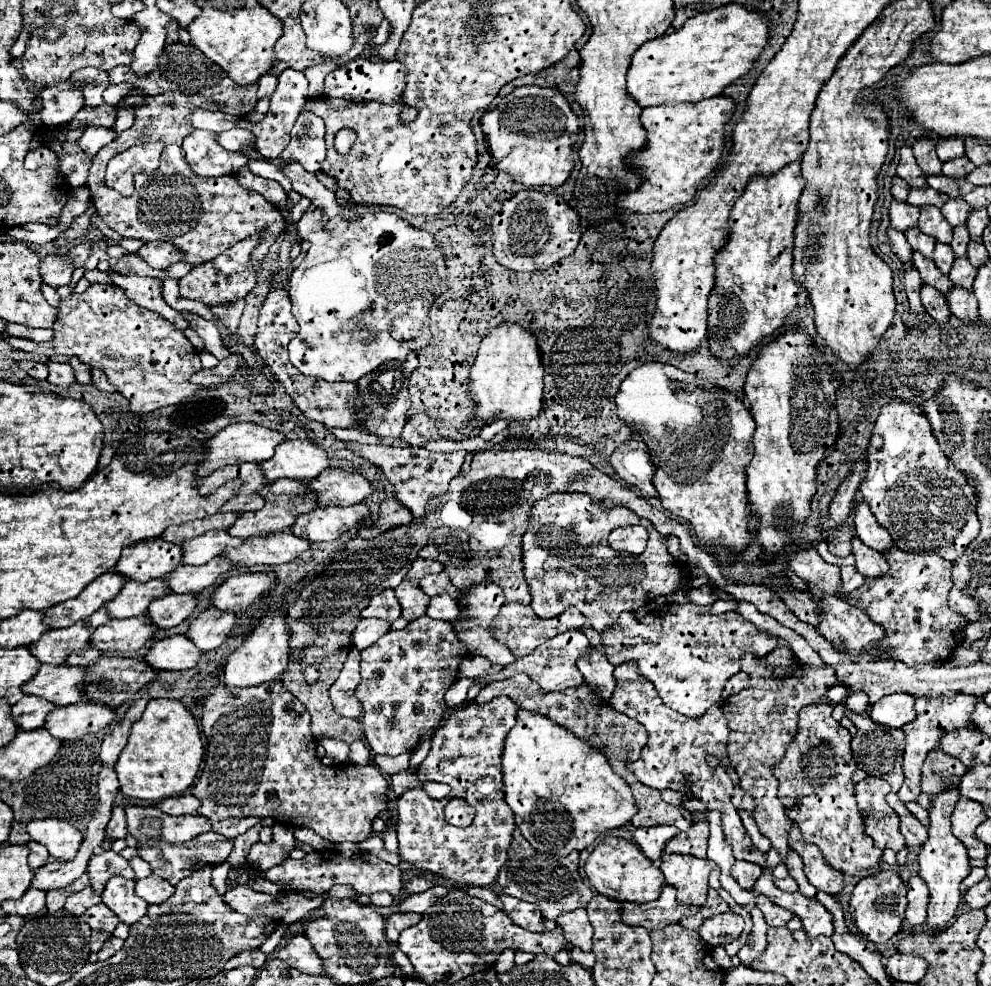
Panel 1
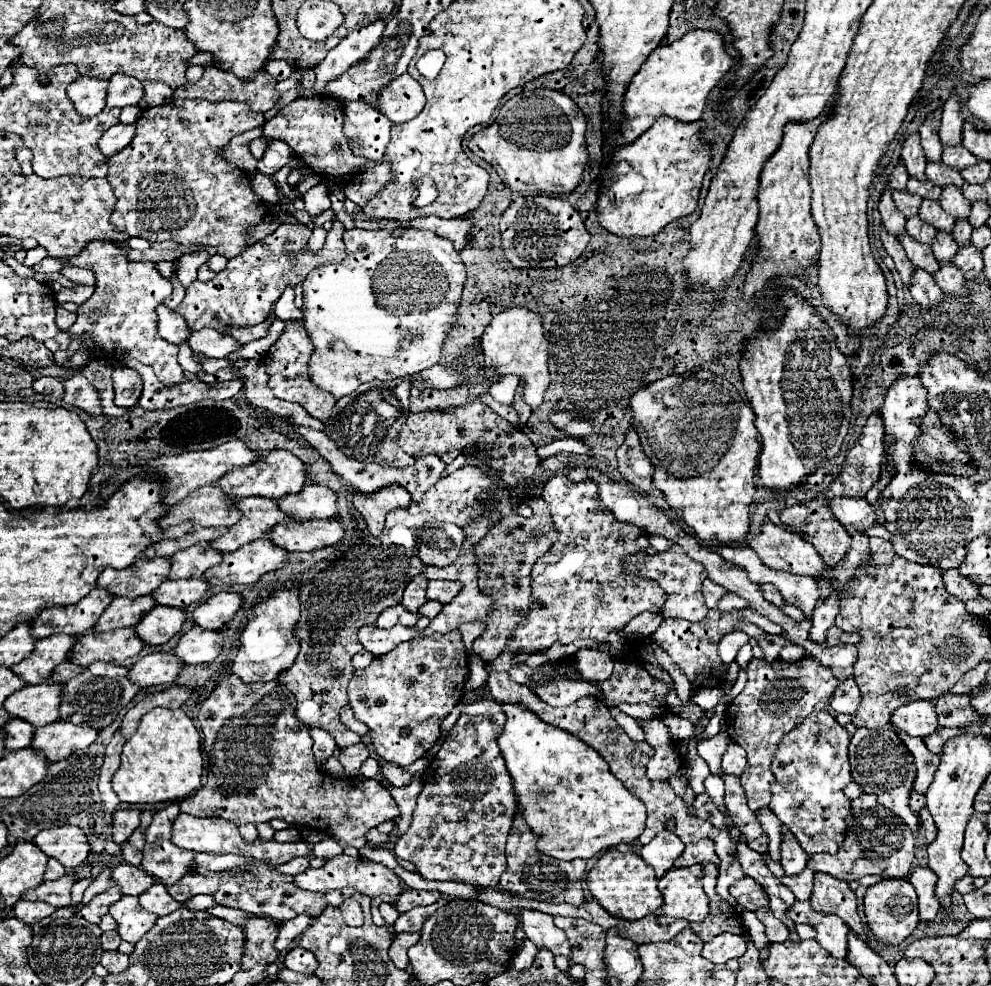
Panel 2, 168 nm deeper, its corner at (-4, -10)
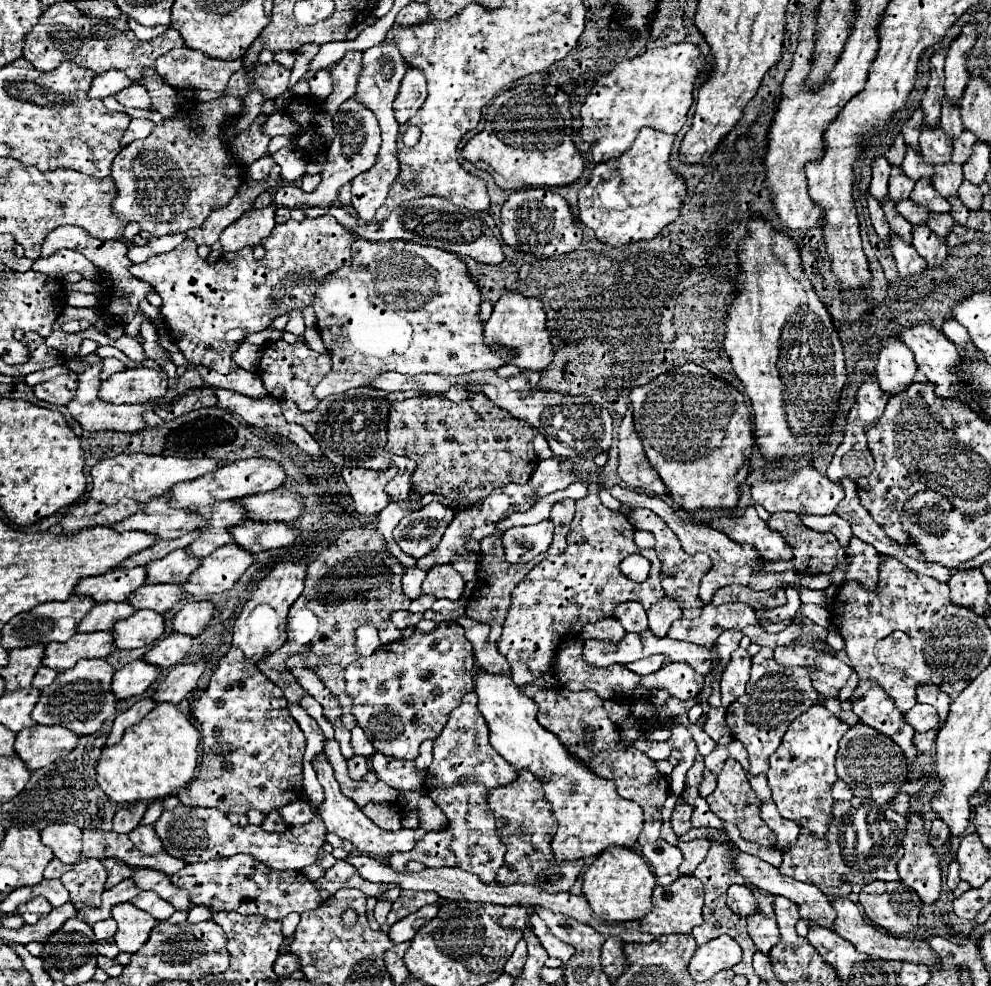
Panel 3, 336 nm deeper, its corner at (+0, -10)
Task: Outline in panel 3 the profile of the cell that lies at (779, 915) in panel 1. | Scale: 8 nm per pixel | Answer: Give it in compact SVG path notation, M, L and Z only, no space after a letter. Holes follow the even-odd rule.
M772 908L768 912L760 910L752 916L748 916L748 934L762 954L768 954L772 950L772 946L778 944L780 932L778 932L778 924L776 924Z

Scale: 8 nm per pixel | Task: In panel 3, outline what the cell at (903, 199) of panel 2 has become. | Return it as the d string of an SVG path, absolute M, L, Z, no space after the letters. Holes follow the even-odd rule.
M892 166L890 180L888 180L888 196L894 202L898 202L898 200L904 200L904 198L910 198L912 188L914 188L912 178L908 178L904 174L904 170L900 170L900 166Z

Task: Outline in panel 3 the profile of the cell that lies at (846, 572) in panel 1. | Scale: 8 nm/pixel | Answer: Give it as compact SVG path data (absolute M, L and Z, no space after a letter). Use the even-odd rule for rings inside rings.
M762 648L752 658L752 676L748 680L746 694L726 708L726 720L732 730L732 736L740 740L750 754L750 774L768 772L768 758L780 746L790 722L794 722L816 702L818 692L812 688L810 668L776 666L774 652L770 648Z

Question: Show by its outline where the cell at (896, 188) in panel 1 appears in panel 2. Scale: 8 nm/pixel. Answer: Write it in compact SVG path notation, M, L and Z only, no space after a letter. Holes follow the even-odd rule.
M900 162L900 164L894 168L892 176L890 176L890 188L892 188L892 190L906 190L906 182L908 182L908 178L910 178L910 176L908 176L904 164Z

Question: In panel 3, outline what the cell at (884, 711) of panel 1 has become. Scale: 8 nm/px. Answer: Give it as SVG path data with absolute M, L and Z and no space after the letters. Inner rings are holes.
M916 704L910 712L904 714L906 722L916 730L916 732L928 732L934 730L940 724L938 712L930 704Z

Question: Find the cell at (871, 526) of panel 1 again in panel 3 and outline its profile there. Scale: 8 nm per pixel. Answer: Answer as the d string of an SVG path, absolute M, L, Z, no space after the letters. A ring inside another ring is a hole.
M800 468L796 470L790 478L780 478L780 480L758 480L750 486L752 500L754 504L760 504L766 508L770 514L788 510L796 514L832 514L838 506L838 502L844 498L844 488L840 482L832 482L826 474L818 472L816 468Z

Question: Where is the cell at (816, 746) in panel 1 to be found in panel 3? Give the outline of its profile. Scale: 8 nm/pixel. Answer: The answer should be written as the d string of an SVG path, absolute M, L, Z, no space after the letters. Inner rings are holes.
M814 704L804 716L796 718L782 738L778 750L770 756L768 784L772 790L772 800L784 818L794 820L802 828L808 828L816 836L824 836L832 820L832 784L836 782L834 758L838 752L838 742L850 726L826 710L822 704Z

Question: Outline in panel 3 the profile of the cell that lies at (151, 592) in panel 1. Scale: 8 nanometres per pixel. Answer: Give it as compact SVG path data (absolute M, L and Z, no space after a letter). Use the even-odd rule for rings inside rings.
M104 602L96 604L76 628L78 632L98 632L98 630L112 630L116 620L128 618L134 608L128 602Z

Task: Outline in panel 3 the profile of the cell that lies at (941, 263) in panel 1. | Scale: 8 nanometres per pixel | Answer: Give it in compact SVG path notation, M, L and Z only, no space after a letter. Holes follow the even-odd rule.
M930 212L930 218L928 218L928 226L934 234L938 234L940 238L946 238L954 226L954 220L950 214L936 214L936 212Z

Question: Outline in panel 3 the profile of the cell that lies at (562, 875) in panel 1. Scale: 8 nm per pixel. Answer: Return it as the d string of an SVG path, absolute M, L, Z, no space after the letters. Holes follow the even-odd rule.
M530 770L518 772L518 778L508 786L498 786L488 794L488 810L496 818L502 842L506 844L506 858L498 870L496 882L500 884L534 884L546 892L568 892L576 882L584 860L556 860L550 848L552 834L556 834L558 822L554 820L552 808L548 806L540 778Z

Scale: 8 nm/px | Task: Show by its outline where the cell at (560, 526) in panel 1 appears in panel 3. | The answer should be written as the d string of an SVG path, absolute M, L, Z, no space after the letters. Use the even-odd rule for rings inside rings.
M590 484L590 496L586 496L582 500L576 500L576 516L574 516L572 528L568 532L568 548L566 548L566 552L560 554L560 556L544 558L512 590L510 610L506 614L504 630L502 630L500 642L496 642L496 646L498 646L498 652L502 656L506 656L508 664L510 664L510 670L512 670L514 682L518 686L526 686L526 684L532 684L534 680L538 680L544 672L550 670L552 658L556 656L556 646L558 646L558 642L562 642L562 638L576 638L586 624L598 622L602 618L610 618L612 610L620 602L636 600L644 608L654 606L660 600L660 596L664 594L664 590L660 586L660 574L662 574L662 566L660 566L660 560L658 560L656 552L652 548L642 550L642 548L638 548L634 544L634 540L632 540L632 524L628 522L628 518L624 514L614 512L614 510L608 510L598 498L598 484ZM628 554L642 554L652 562L650 578L646 582L636 584L636 582L628 580L618 570L622 558L628 556Z

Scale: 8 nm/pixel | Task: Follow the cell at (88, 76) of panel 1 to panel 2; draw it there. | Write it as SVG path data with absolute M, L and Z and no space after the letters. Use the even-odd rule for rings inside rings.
M114 74L108 78L108 94L106 94L106 106L118 106L124 108L128 104L138 104L144 94L142 82L132 76L120 76Z

